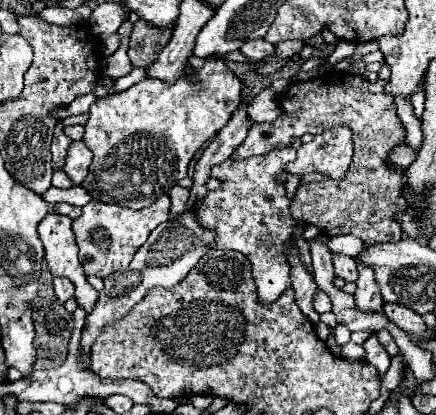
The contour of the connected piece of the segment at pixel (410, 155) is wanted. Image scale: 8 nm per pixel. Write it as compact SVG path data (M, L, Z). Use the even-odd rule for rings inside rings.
M406 143L400 145L400 147L396 147L396 149L390 153L390 157L388 157L390 165L396 167L398 171L404 171L414 159L416 159L416 153L414 153L414 149L410 149Z

